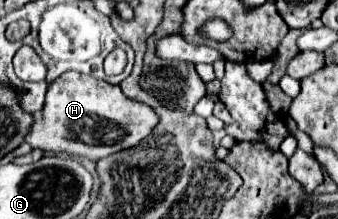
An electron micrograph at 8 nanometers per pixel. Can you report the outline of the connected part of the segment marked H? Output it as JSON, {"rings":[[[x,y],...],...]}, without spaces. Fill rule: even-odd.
{"rings":[[[64,72],[46,92],[44,108],[34,114],[34,124],[26,142],[32,148],[48,152],[82,154],[94,160],[106,158],[120,150],[136,146],[158,124],[158,114],[148,104],[130,100],[122,94],[118,84],[98,80],[80,72]]]}

